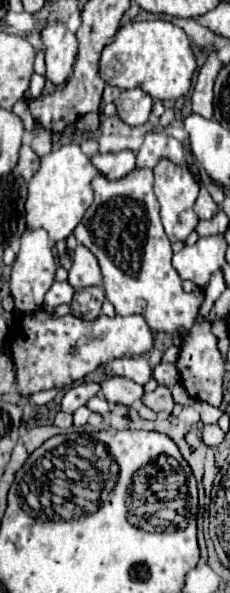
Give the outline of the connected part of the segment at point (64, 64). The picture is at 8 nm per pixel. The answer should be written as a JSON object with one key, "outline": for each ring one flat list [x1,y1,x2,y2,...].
{"outline":[[49,23,41,31,41,41,45,45,45,77,55,85,63,85,71,71,77,55,77,37,63,23]]}

